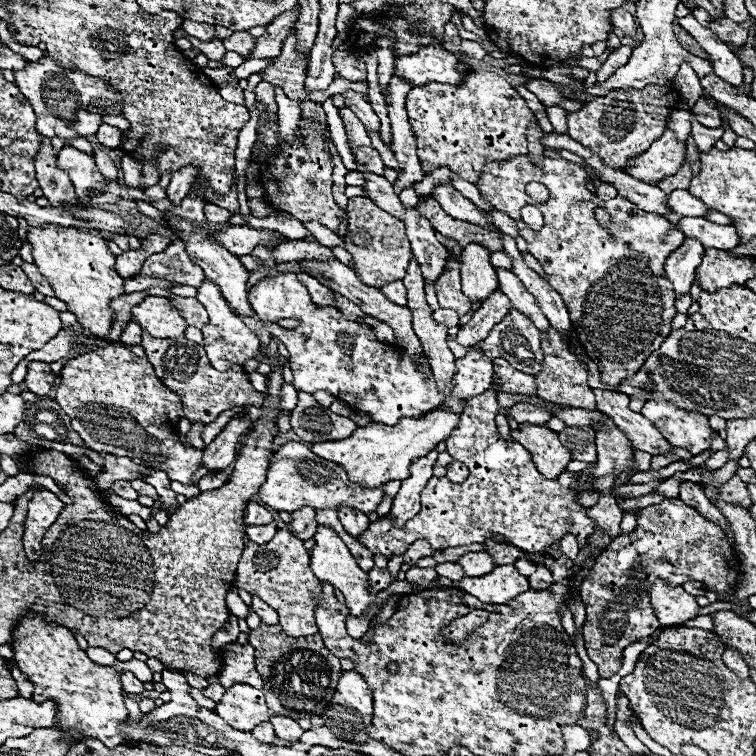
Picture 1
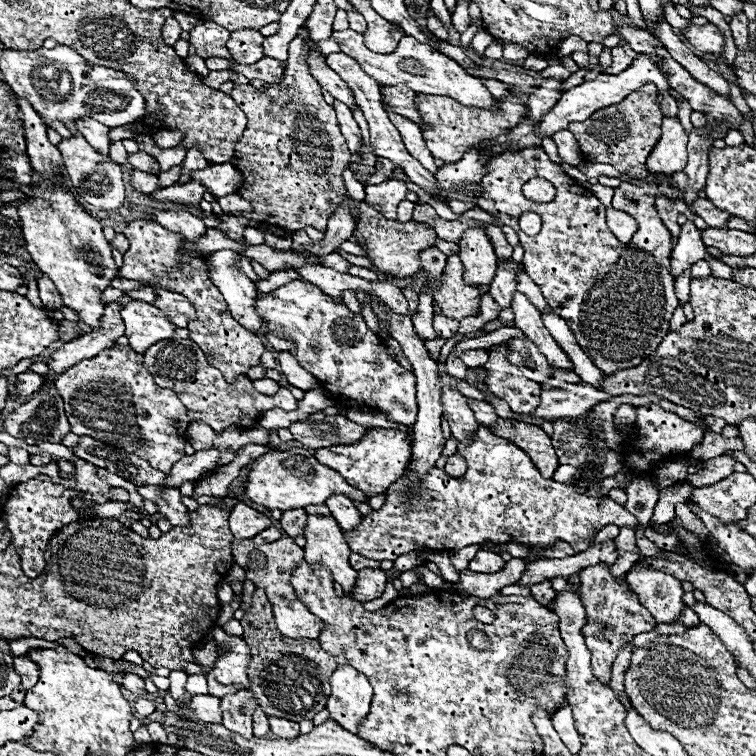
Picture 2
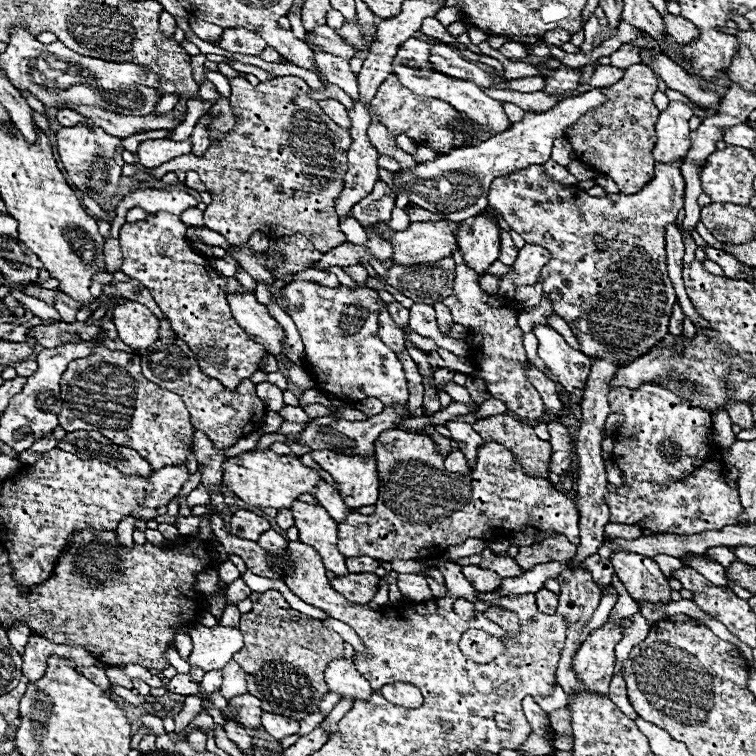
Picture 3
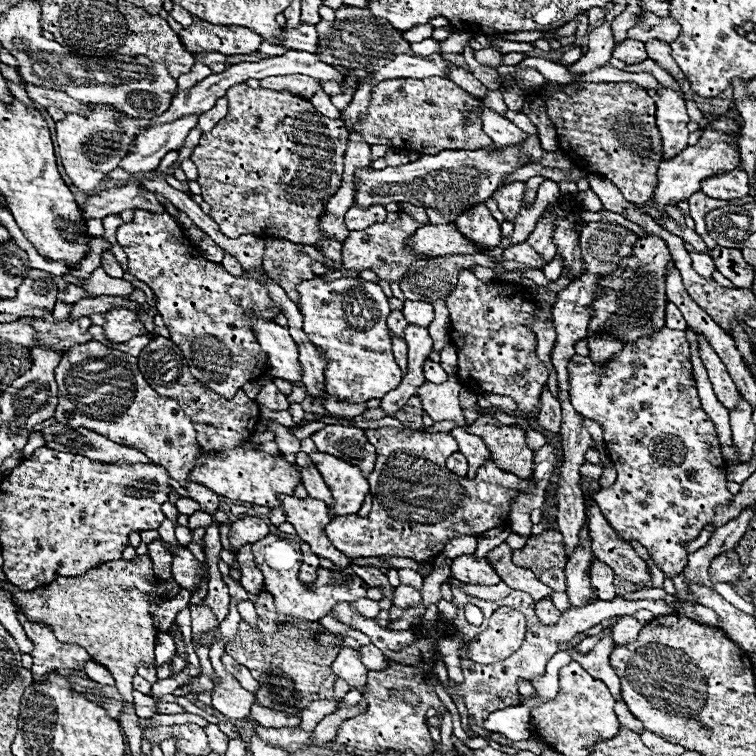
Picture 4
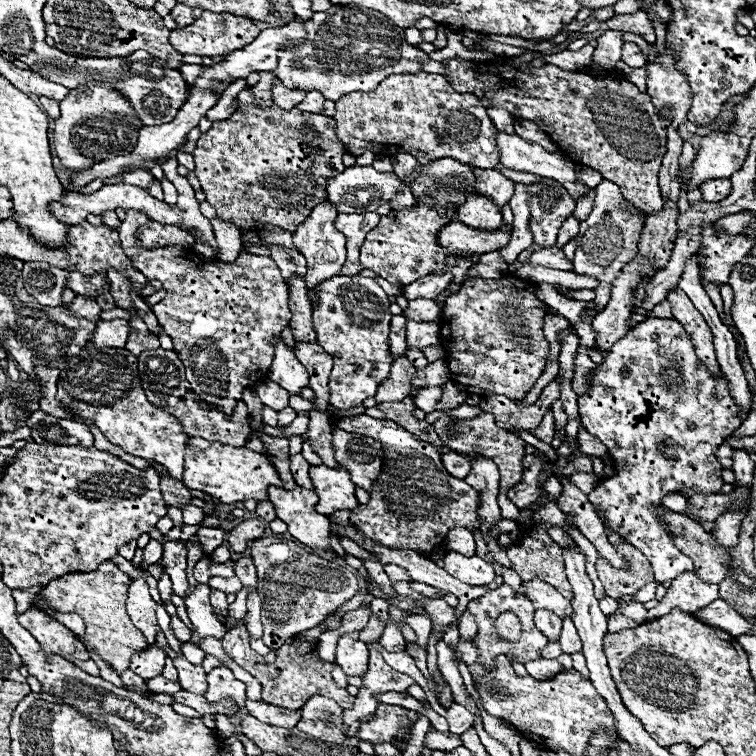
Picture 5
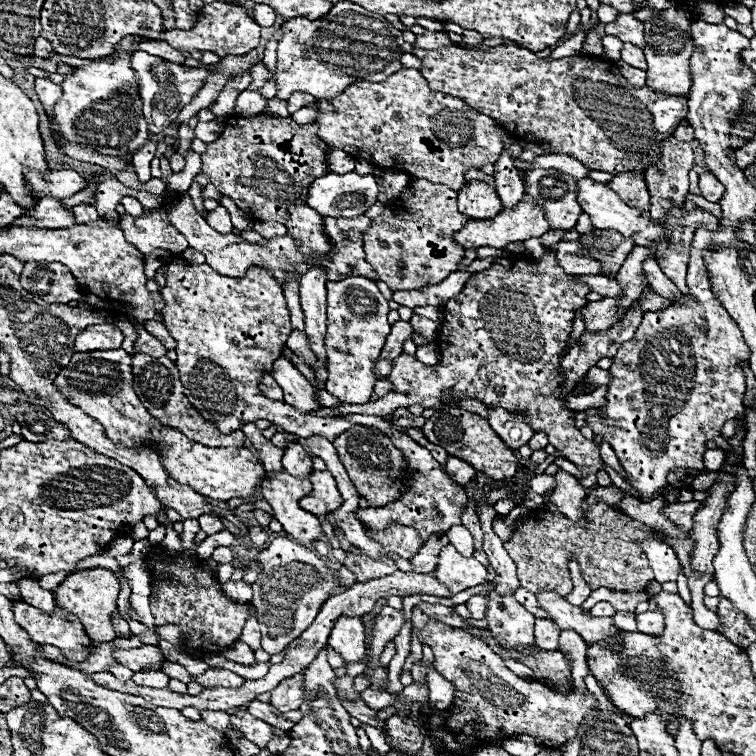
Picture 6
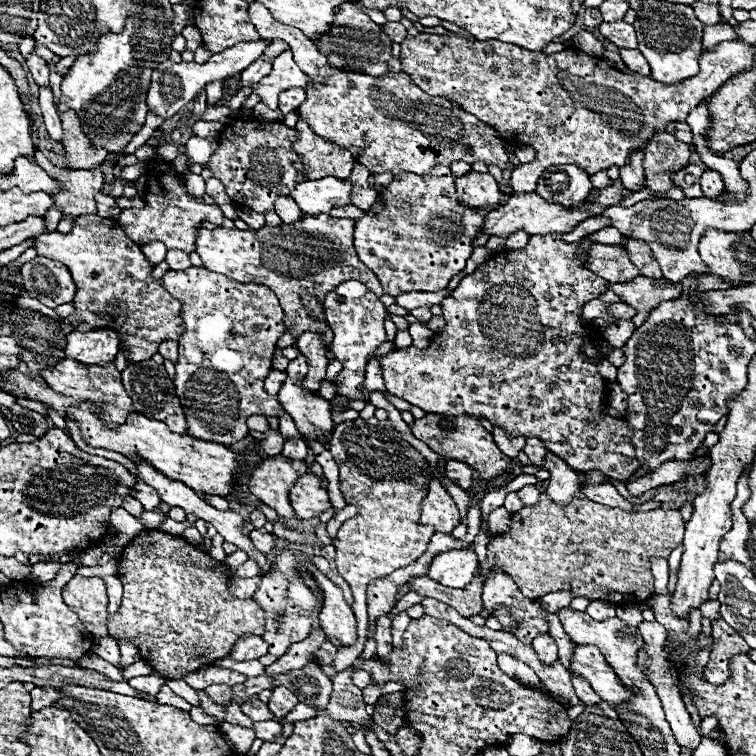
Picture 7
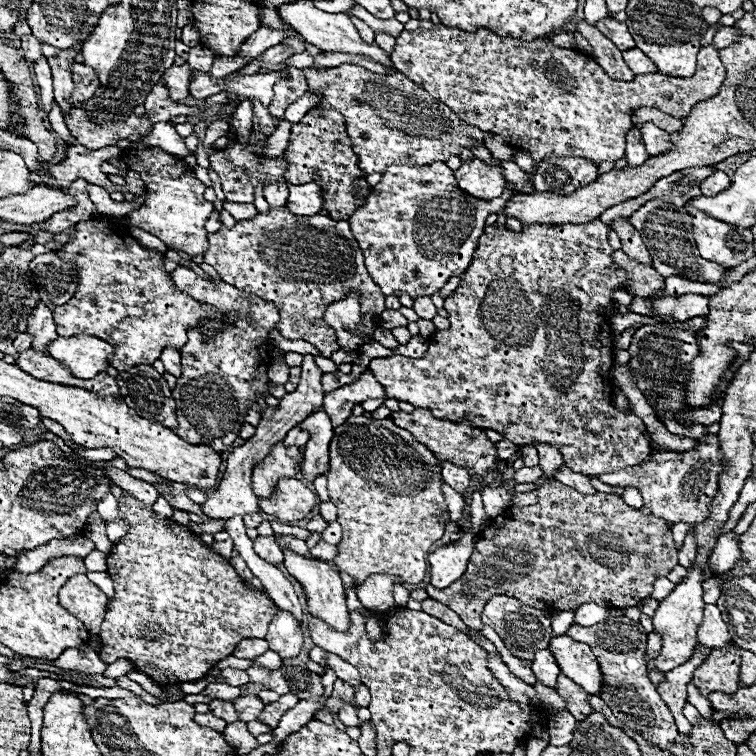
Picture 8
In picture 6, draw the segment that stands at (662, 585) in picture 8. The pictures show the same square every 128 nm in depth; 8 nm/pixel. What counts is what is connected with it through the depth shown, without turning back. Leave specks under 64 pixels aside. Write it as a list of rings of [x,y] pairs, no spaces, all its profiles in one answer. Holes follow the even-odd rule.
[[[646,540],[646,542],[640,542],[640,546],[648,556],[650,568],[654,570],[654,580],[660,584],[674,582],[680,572],[680,562],[672,554],[672,548],[658,540]]]

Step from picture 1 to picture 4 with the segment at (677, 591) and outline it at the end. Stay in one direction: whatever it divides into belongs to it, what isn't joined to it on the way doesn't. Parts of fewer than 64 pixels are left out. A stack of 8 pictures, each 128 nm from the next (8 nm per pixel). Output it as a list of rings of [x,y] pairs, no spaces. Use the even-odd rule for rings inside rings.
[[[584,496],[586,504],[586,516],[588,516],[588,534],[590,534],[590,548],[596,560],[608,564],[616,576],[634,582],[634,584],[646,584],[646,588],[652,586],[648,566],[646,562],[632,550],[628,542],[622,542],[614,530],[610,530],[610,524],[602,518],[598,506],[590,498]]]

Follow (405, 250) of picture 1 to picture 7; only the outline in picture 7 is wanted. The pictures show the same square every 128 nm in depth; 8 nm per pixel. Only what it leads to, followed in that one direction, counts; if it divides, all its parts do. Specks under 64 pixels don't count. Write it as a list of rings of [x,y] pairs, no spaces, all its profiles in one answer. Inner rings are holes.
[[[612,180],[612,186],[596,188],[596,200],[592,200],[588,196],[582,204],[570,206],[570,208],[564,208],[562,204],[558,204],[554,200],[544,200],[536,192],[534,194],[512,194],[508,198],[508,202],[504,206],[500,206],[500,210],[494,210],[486,216],[486,224],[480,232],[486,232],[488,236],[504,236],[504,238],[508,238],[516,230],[524,230],[530,236],[532,234],[550,234],[550,232],[564,234],[568,230],[574,230],[582,220],[586,220],[590,216],[596,216],[596,214],[602,214],[602,210],[606,210],[608,206],[620,204],[622,198],[626,198],[630,194],[632,194],[632,190],[624,188],[624,184],[620,180]]]

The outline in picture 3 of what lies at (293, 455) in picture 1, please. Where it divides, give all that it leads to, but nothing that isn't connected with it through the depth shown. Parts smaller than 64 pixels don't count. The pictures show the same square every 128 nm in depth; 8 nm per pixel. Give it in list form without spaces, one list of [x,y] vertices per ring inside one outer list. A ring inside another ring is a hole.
[[[254,450],[254,452],[244,452],[238,454],[236,458],[230,458],[222,464],[224,476],[222,476],[222,486],[232,490],[240,500],[246,504],[258,506],[258,508],[290,508],[294,500],[298,500],[300,494],[304,492],[314,492],[316,484],[322,480],[318,472],[312,468],[306,468],[300,464],[300,458],[290,458],[290,456],[278,456],[272,450]]]

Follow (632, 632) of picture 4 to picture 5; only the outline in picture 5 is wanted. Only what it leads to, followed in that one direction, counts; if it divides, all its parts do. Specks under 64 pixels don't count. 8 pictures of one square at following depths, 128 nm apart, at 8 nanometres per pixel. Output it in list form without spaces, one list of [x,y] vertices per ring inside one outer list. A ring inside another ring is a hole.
[[[610,616],[608,618],[608,632],[614,632],[614,630],[624,630],[624,628],[634,628],[638,626],[638,622],[634,622],[632,618],[626,618],[626,616]]]

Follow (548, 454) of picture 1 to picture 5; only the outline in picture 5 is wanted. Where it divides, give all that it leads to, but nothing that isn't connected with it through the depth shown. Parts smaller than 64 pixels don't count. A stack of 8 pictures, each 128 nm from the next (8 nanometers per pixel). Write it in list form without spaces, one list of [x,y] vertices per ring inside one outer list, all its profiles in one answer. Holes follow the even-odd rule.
[[[480,412],[476,418],[466,418],[466,420],[458,420],[458,418],[450,418],[450,416],[440,416],[432,426],[434,426],[436,434],[440,436],[442,444],[448,446],[450,450],[454,450],[458,454],[466,454],[470,458],[484,456],[484,458],[496,462],[496,466],[500,470],[500,494],[506,494],[508,488],[512,488],[514,484],[520,482],[520,478],[522,478],[524,442],[516,434],[510,434],[508,430],[498,428],[494,418],[492,418],[492,414]]]

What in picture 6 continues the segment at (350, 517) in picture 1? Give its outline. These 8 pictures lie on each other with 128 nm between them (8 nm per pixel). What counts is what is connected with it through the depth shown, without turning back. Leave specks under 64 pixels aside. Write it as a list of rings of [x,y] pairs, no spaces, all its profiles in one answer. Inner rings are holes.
[[[290,444],[284,448],[284,458],[282,458],[284,470],[294,474],[296,478],[304,478],[312,470],[312,460],[310,454],[300,446],[300,444]]]

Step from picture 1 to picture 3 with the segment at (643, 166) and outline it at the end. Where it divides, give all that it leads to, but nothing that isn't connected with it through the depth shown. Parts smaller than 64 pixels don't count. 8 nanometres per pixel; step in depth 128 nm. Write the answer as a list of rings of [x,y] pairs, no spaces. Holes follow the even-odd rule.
[[[670,100],[668,108],[660,112],[656,122],[658,142],[652,150],[656,162],[678,162],[690,150],[690,128],[688,120],[692,118],[692,108],[684,102]]]

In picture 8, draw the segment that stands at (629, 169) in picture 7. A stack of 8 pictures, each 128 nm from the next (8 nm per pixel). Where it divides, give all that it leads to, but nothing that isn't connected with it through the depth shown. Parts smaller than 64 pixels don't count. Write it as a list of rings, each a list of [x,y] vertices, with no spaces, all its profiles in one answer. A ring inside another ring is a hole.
[[[632,128],[628,132],[628,136],[626,136],[626,160],[628,160],[628,166],[640,166],[642,162],[646,162],[646,158],[650,158],[650,154],[646,154],[646,150],[644,150],[640,128]]]

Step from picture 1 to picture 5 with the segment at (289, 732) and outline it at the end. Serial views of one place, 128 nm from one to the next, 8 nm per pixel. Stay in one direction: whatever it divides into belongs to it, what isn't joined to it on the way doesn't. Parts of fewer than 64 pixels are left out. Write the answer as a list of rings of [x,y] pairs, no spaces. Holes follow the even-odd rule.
[[[246,700],[246,710],[250,712],[250,716],[258,718],[260,722],[274,724],[280,728],[294,728],[300,720],[300,712],[288,712],[282,710],[280,706],[272,706],[258,700]]]

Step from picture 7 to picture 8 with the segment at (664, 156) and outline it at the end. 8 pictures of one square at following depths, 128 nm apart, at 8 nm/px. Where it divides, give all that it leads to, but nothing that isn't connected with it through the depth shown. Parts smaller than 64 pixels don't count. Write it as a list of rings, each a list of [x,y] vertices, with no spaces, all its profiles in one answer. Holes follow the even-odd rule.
[[[652,122],[642,124],[642,140],[644,140],[646,150],[648,150],[650,156],[664,154],[666,150],[670,150],[670,134],[664,132],[664,130],[660,130]]]

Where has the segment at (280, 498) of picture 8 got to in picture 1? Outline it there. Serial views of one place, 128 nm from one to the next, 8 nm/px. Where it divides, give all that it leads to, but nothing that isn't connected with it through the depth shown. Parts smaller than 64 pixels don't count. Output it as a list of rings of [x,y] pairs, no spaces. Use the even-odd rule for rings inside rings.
[[[432,410],[422,418],[402,418],[396,426],[370,422],[368,426],[360,426],[350,438],[334,440],[334,442],[318,442],[312,444],[314,454],[336,462],[346,470],[350,482],[360,486],[382,486],[392,480],[404,480],[410,474],[410,464],[414,458],[422,458],[428,454],[440,440],[446,440],[452,430],[458,426],[460,416],[444,410]]]

